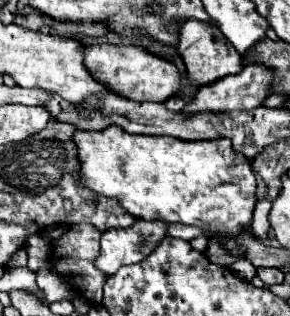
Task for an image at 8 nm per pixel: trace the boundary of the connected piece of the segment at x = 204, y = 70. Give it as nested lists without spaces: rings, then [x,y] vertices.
[[[198,19],[184,21],[184,25],[180,29],[178,51],[180,51],[180,55],[182,55],[184,63],[186,63],[186,69],[188,69],[188,75],[192,79],[192,83],[198,83],[198,85],[208,85],[208,83],[220,79],[220,77],[234,75],[234,73],[242,71],[242,67],[244,67],[242,57],[238,55],[238,51],[234,51],[224,41],[218,27],[212,27],[210,23],[202,23]]]

